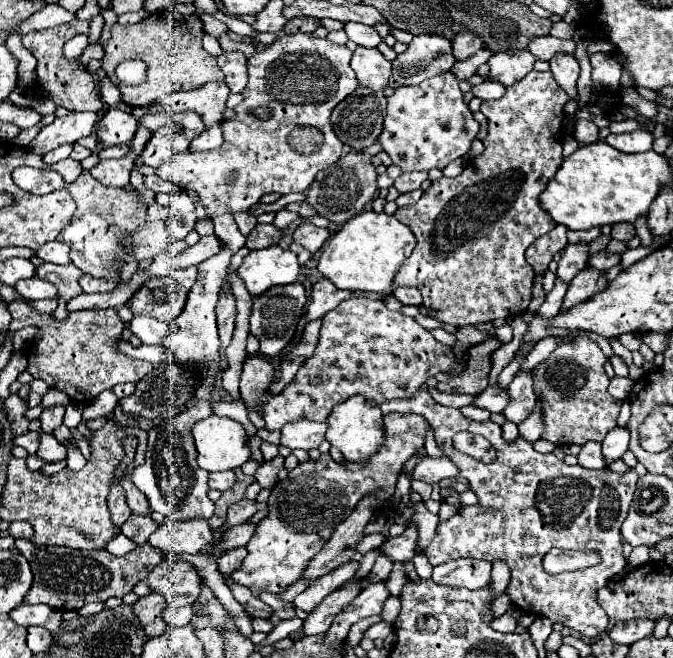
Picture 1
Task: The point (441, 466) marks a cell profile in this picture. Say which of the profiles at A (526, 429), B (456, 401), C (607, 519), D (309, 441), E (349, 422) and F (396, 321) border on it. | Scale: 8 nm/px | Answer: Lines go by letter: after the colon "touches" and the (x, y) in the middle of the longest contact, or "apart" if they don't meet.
A: apart
B: apart
C: touches (454, 464)
D: apart
E: apart
F: apart

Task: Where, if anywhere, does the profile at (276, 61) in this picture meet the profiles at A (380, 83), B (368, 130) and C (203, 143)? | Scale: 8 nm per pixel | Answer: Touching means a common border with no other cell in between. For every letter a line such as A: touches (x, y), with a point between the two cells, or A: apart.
A: touches (353, 70)
B: touches (331, 114)
C: touches (212, 149)

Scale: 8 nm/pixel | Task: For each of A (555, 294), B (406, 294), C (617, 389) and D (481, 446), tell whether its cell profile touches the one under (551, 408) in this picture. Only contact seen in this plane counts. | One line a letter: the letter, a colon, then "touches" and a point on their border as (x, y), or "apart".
A: apart
B: apart
C: touches (607, 389)
D: apart

